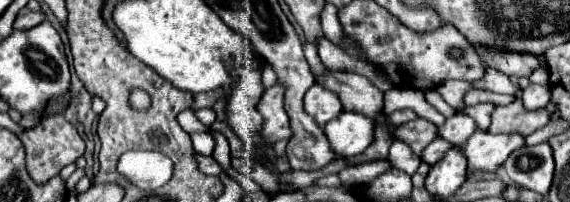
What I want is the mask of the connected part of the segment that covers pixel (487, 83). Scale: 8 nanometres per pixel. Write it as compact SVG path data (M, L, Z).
M486 69L486 75L474 83L478 89L488 89L488 91L494 91L494 93L510 93L514 95L518 91L516 85L512 85L512 81L500 73L500 71L494 71L494 69Z

